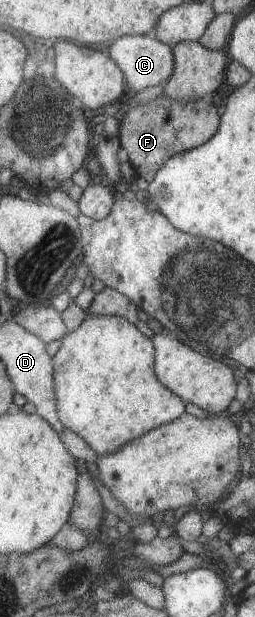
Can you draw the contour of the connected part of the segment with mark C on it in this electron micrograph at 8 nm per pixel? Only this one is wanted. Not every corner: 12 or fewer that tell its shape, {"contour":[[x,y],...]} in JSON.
{"contour":[[124,35],[109,44],[130,94],[166,82],[171,47]]}

